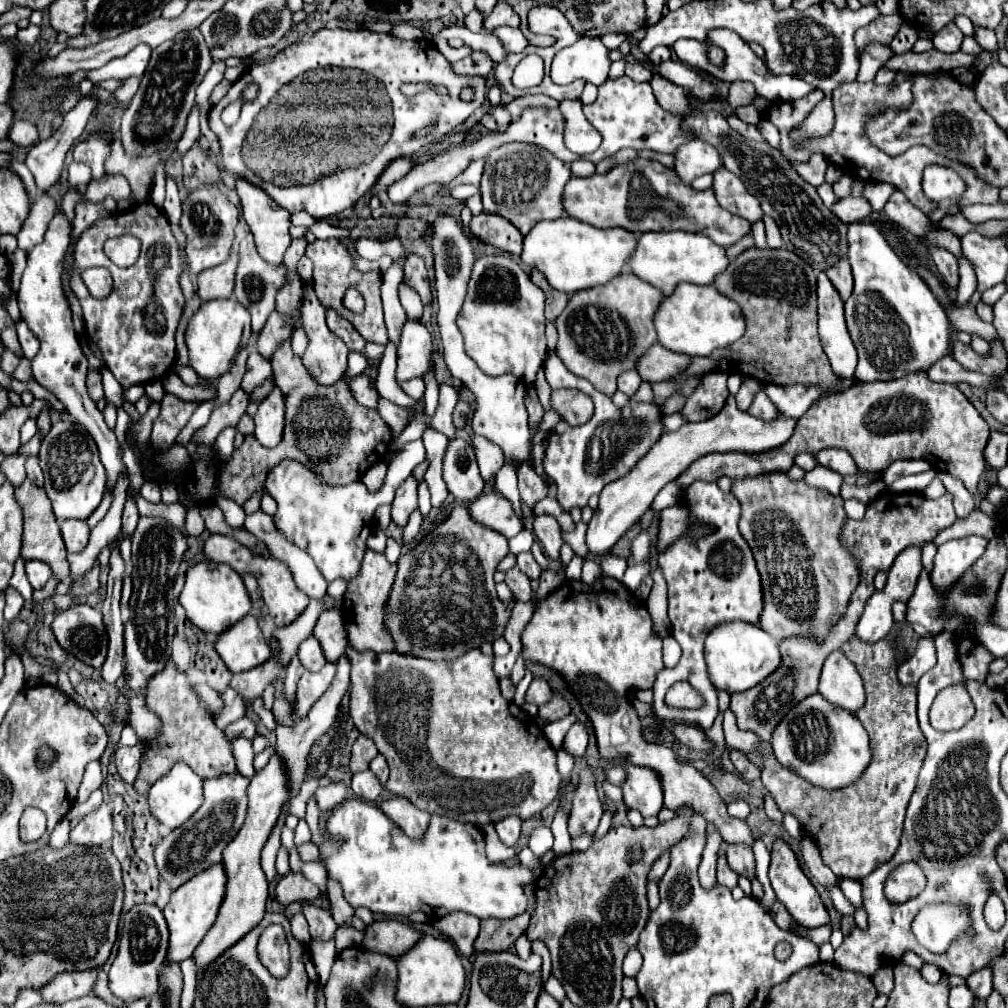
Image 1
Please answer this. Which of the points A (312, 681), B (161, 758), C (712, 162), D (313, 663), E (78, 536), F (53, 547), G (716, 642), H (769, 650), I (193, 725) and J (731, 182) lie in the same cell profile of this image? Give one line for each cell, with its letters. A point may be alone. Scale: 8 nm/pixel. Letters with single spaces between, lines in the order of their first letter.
A
B I
C
D
E
F
G H
J

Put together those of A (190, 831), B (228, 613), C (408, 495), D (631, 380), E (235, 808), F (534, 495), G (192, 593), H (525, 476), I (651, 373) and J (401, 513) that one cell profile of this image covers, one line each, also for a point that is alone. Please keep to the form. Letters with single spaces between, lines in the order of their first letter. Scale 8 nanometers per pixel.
A E
B G
C J
D
F H
I

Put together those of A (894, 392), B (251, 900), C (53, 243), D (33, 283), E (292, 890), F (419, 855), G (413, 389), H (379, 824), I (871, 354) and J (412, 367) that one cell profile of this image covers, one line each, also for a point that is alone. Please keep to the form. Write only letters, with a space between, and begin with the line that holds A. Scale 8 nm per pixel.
A
B
C D
E
F H
G
I
J

